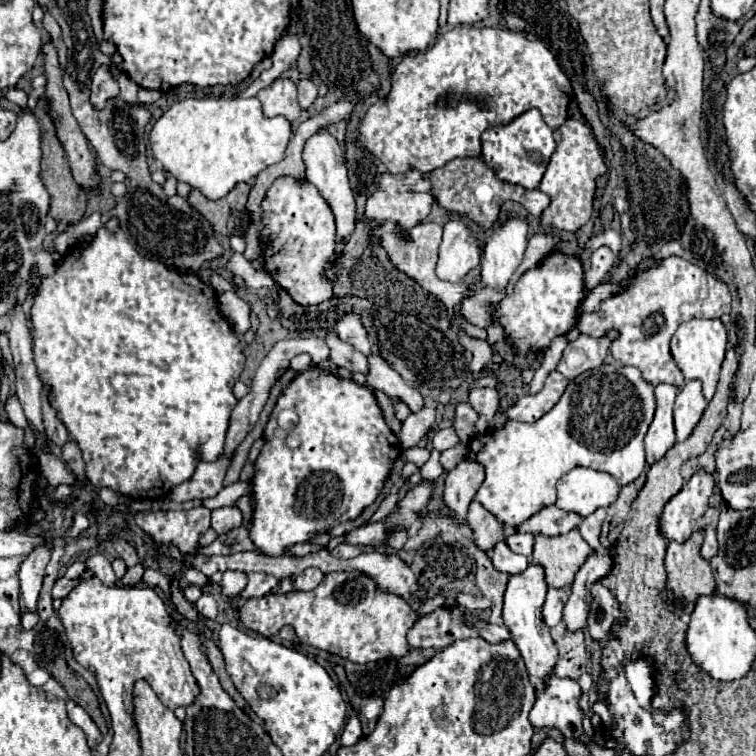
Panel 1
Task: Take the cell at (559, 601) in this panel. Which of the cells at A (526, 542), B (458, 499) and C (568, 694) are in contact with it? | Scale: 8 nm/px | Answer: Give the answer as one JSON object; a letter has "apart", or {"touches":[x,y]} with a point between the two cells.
{"A":"apart","B":"apart","C":"apart"}

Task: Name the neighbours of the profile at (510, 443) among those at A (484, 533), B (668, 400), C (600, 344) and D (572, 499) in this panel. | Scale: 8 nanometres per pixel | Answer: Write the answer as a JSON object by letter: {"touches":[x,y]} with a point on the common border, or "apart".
{"A":{"touches":[490,512]},"B":{"touches":[643,442]},"C":{"touches":[588,369]},"D":{"touches":[584,467]}}

